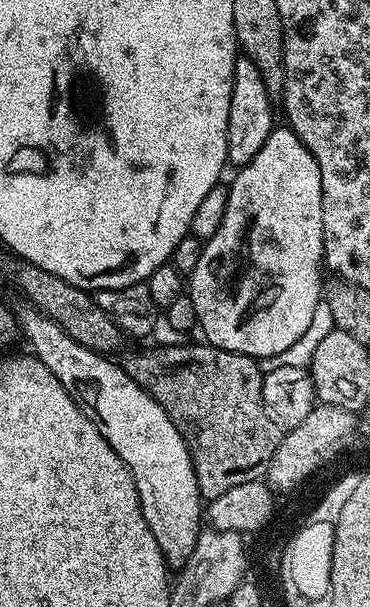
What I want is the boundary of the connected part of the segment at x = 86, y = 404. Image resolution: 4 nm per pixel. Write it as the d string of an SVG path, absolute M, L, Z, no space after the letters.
M23 304L17 310L17 321L22 337L27 337L31 345L30 353L39 358L57 380L61 380L65 392L69 392L83 415L99 429L101 436L105 436L109 448L113 448L129 468L141 500L145 524L149 524L149 532L153 532L157 548L161 548L163 561L171 568L183 567L189 556L193 556L193 548L199 539L199 518L201 522L205 502L197 488L187 442L181 432L177 432L173 420L169 420L165 408L161 408L150 392L141 389L118 361L77 344L77 340L70 338L34 306Z

